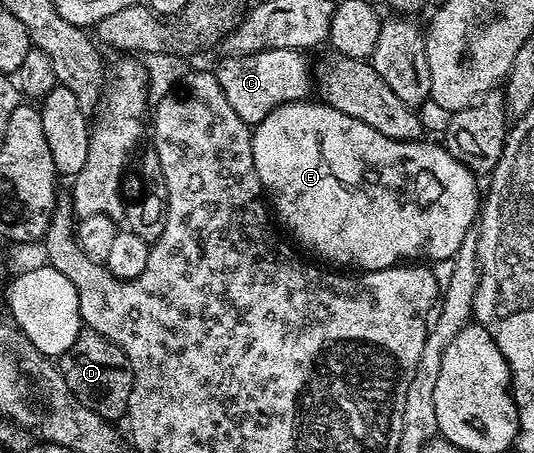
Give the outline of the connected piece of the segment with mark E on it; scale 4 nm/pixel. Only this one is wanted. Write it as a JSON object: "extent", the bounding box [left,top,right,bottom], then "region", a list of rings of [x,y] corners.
{"extent":[252,100,479,271],"region":[[[302,100],[289,102],[286,106],[280,106],[259,123],[252,131],[253,155],[255,156],[255,172],[259,176],[262,187],[273,193],[271,206],[281,217],[281,222],[310,250],[322,258],[320,261],[325,264],[332,264],[337,268],[356,268],[358,271],[382,270],[388,266],[396,266],[402,260],[417,260],[422,254],[430,263],[441,262],[452,259],[457,253],[459,244],[463,244],[463,236],[466,232],[474,229],[479,218],[479,194],[477,198],[478,175],[469,170],[459,160],[451,156],[451,152],[445,149],[444,145],[426,140],[416,142],[400,142],[383,136],[383,132],[375,132],[375,128],[367,128],[363,120],[355,120],[335,108],[325,105],[320,100]]]}

